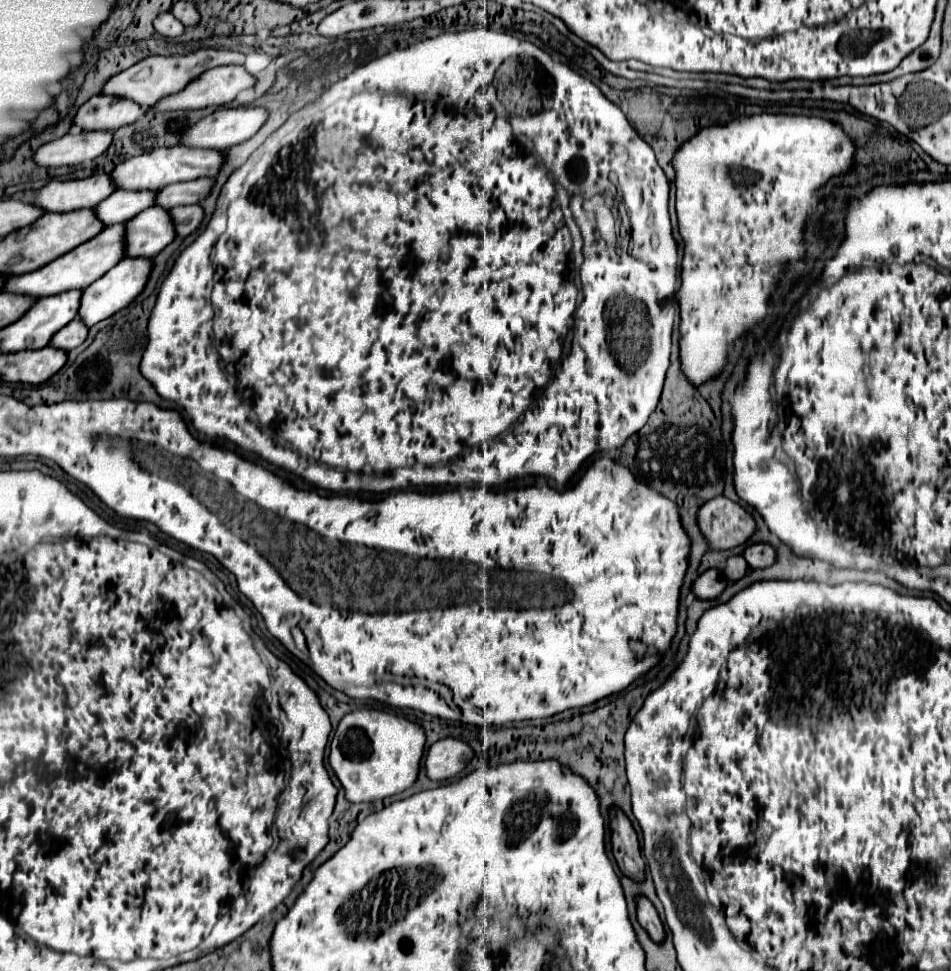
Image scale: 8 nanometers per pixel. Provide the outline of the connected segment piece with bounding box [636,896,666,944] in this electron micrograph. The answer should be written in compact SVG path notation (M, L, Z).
M644 896L638 898L638 910L636 910L636 916L638 916L638 922L646 928L646 932L650 934L650 938L656 942L656 944L662 944L664 938L666 938L666 930L660 922L660 916L656 912L656 908L652 906L652 902Z

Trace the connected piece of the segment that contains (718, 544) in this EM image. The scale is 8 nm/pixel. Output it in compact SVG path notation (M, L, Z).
M726 496L708 500L698 512L698 524L714 550L736 548L756 532L756 520Z

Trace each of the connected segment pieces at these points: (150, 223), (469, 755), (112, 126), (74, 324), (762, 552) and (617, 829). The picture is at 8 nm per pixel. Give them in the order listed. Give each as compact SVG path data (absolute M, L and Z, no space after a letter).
M152 206L128 222L126 256L154 258L176 238L172 216L162 206Z
M456 738L434 742L426 752L426 776L430 780L448 780L458 776L474 758L474 750Z
M98 94L80 106L80 110L74 118L74 126L80 126L84 130L86 128L116 130L116 128L136 122L144 114L146 114L146 108L136 104L134 100Z
M76 318L70 324L66 324L62 330L58 330L50 344L60 350L72 350L80 346L86 340L86 336L88 336L88 326L80 318Z
M752 544L744 550L744 554L750 568L768 568L776 562L776 548L770 544Z
M620 810L610 812L610 828L612 828L612 852L624 876L644 882L646 880L646 862L638 844L636 830L630 820Z

